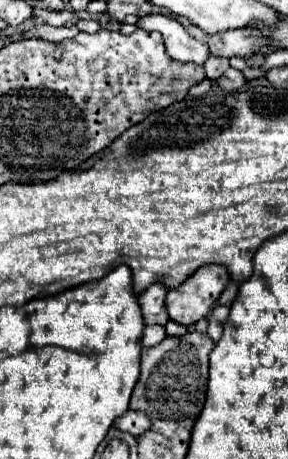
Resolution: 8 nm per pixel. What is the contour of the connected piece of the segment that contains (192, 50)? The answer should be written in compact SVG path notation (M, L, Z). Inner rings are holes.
M143 16L137 22L138 28L145 31L161 32L165 50L171 58L181 62L195 62L203 64L209 56L209 48L187 34L187 30L169 16Z

